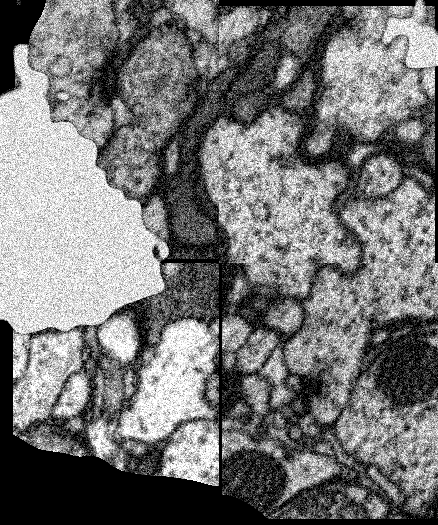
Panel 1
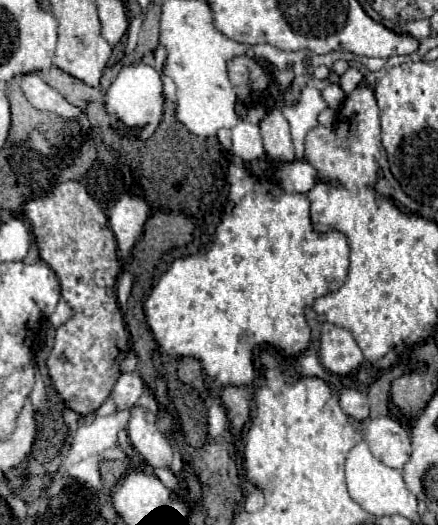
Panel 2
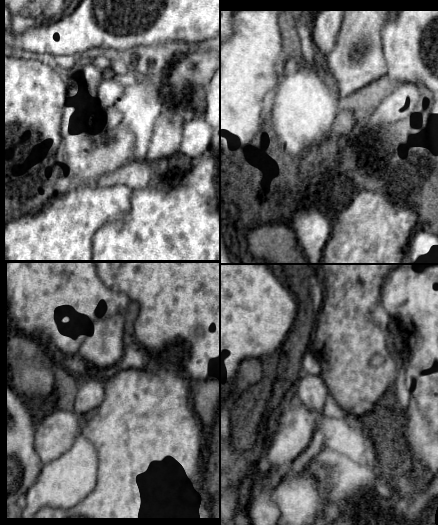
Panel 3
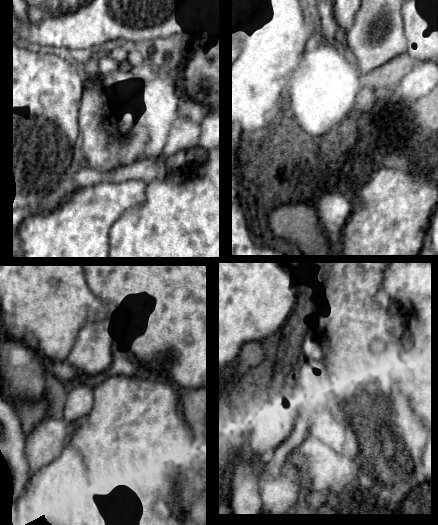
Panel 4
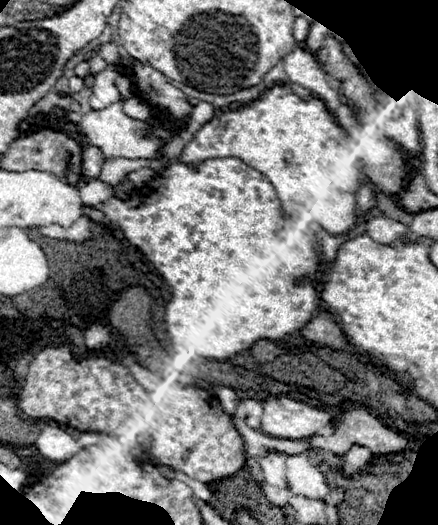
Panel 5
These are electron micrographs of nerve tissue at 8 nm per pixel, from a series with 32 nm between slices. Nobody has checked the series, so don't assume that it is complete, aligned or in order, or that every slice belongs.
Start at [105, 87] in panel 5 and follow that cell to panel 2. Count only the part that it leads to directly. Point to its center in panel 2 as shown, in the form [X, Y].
[333, 95]

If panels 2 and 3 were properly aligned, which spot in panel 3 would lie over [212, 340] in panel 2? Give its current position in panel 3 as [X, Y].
[227, 342]

